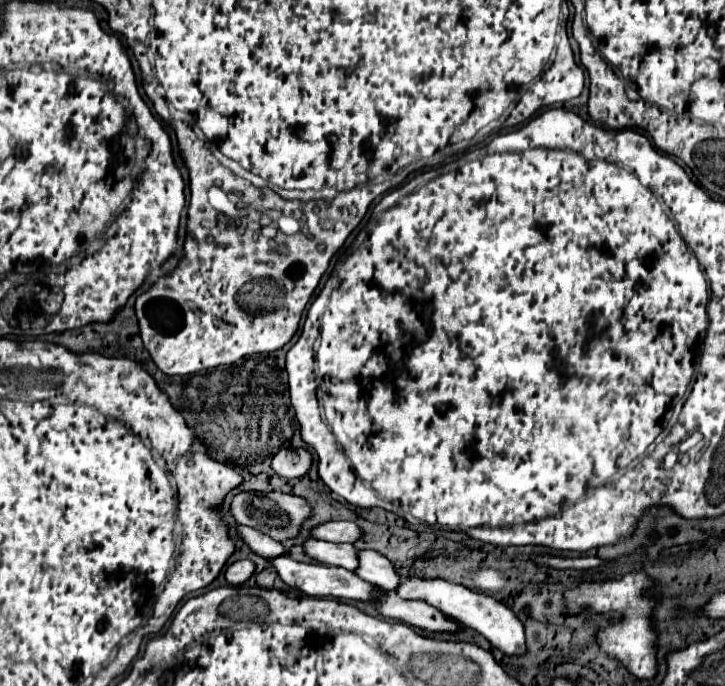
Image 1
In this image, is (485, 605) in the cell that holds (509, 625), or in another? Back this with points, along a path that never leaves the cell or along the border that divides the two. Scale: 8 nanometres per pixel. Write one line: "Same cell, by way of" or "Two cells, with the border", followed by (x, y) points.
Same cell, by way of (504, 621)

